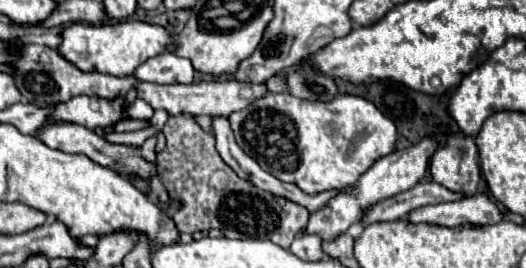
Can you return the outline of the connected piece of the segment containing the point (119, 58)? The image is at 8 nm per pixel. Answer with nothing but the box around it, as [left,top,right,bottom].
[57,20,171,78]

